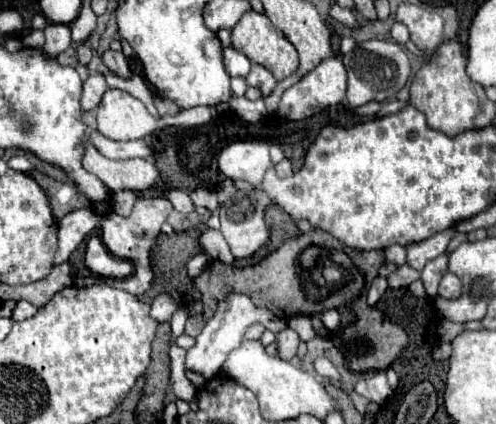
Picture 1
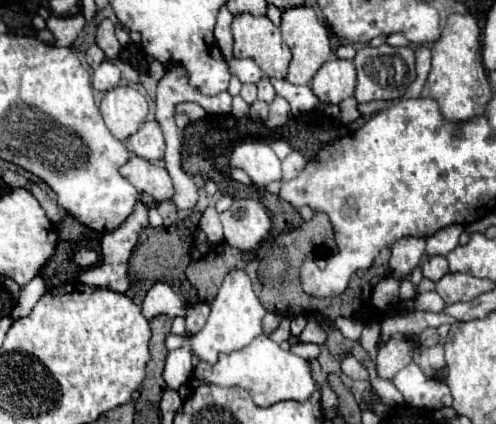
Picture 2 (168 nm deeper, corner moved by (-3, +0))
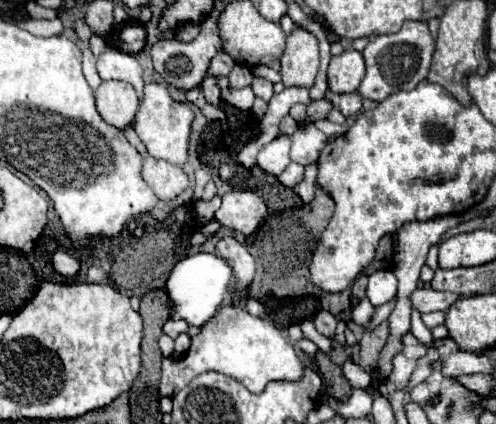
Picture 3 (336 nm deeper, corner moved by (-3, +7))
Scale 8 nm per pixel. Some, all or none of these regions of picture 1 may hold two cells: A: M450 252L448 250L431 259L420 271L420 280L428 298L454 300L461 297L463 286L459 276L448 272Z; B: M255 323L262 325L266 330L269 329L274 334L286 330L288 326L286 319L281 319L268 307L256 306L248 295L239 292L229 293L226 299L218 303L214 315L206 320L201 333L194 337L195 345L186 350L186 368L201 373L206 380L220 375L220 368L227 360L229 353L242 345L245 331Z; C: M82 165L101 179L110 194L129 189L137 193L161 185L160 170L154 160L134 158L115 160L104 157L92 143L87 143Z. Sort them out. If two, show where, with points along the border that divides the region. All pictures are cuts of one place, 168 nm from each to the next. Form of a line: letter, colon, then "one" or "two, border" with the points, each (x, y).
A: two, border (447, 272), (440, 278), (438, 283), (436, 290), (437, 298)
B: one
C: one

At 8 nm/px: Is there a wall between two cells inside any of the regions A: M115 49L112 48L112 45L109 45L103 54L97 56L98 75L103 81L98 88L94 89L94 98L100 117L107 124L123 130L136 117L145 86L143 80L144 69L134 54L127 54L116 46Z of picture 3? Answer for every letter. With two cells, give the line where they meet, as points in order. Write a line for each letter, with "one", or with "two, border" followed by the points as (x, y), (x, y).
A: two, border (103, 81), (110, 79), (125, 81), (132, 86), (139, 98)

